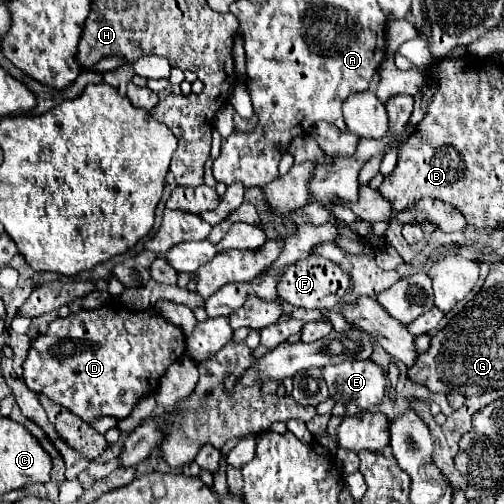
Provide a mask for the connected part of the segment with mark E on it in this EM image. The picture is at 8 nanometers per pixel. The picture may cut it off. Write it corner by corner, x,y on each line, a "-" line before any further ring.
371,359
329,365
323,369
323,377
329,385
331,399
343,405
355,403
365,411
381,405
387,391
385,371

